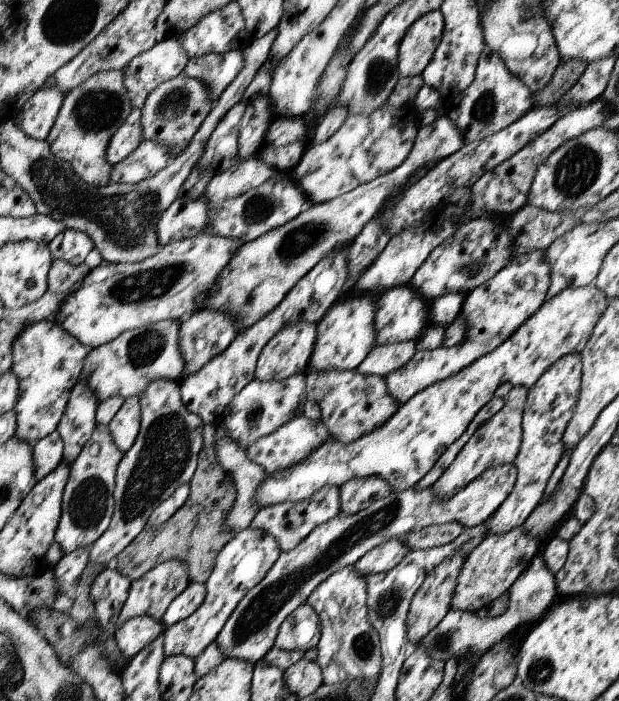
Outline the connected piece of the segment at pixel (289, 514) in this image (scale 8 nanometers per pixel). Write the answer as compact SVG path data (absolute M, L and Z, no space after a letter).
M334 485L322 486L318 492L314 492L310 498L300 500L300 502L282 502L282 504L272 504L266 508L260 508L256 518L252 520L250 528L258 528L272 534L278 541L281 552L286 552L296 548L302 540L320 524L332 520L334 516L340 514L340 487Z

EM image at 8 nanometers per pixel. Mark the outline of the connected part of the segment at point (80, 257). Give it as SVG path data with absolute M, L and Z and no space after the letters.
M65 228L50 242L50 252L55 259L66 260L78 266L94 249L93 239L85 232Z

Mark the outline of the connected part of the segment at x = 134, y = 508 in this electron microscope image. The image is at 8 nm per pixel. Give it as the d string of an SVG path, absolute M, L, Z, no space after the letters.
M156 380L137 399L141 402L141 432L117 467L116 505L110 525L88 548L89 564L111 566L117 557L145 530L149 516L157 506L182 486L189 484L196 474L202 448L204 422L194 415L181 399L180 383Z

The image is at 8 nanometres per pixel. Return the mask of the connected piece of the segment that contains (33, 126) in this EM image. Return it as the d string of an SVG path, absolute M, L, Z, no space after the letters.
M56 86L39 88L30 96L19 112L22 132L37 141L46 141L57 116L60 114L65 94Z

